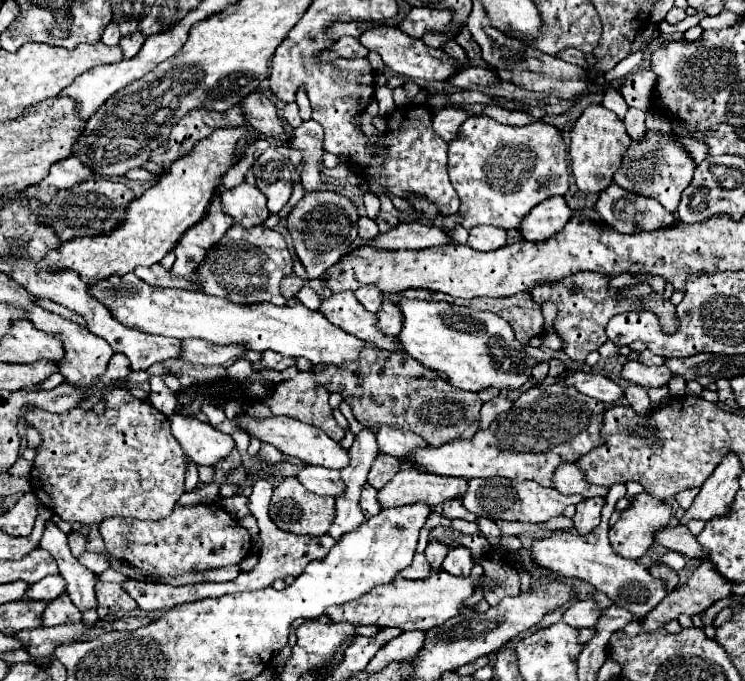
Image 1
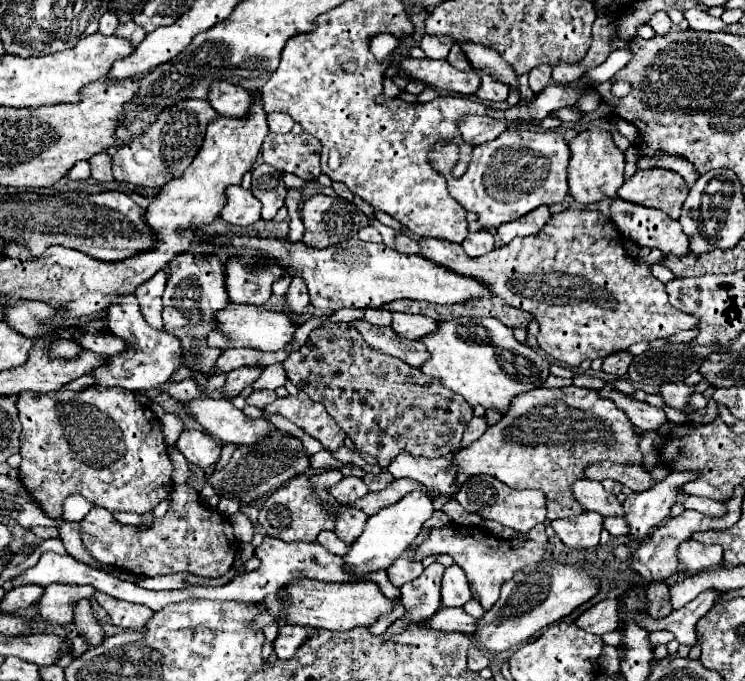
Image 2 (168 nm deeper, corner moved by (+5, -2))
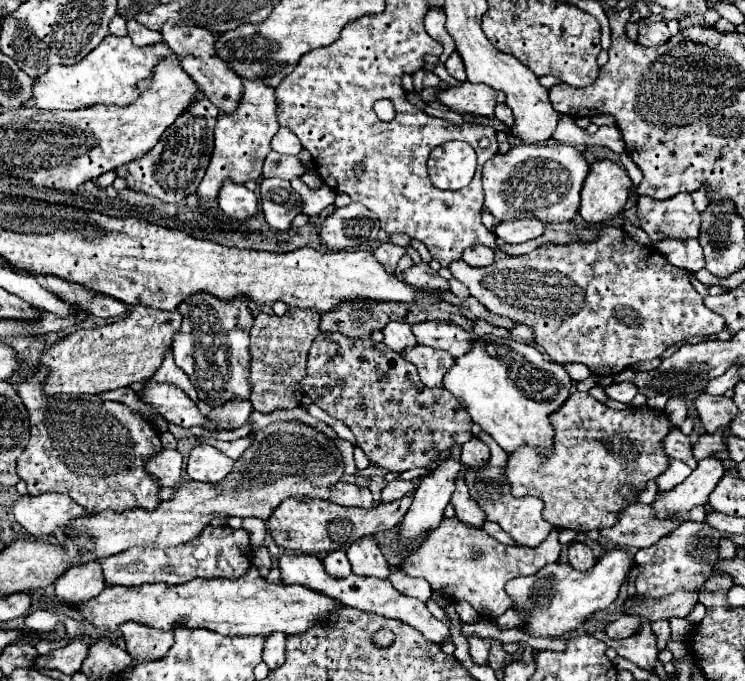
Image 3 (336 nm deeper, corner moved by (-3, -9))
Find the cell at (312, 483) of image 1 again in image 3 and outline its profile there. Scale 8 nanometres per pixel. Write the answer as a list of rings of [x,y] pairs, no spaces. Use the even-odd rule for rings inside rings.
[[[372,536],[352,544],[352,548],[348,548],[348,560],[352,566],[352,574],[374,578],[388,578],[390,574],[390,566]]]

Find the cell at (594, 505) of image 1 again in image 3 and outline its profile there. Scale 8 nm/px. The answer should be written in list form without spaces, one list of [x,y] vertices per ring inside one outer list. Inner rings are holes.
[[[576,542],[572,546],[568,546],[568,564],[574,568],[574,570],[588,570],[596,564],[596,558],[592,554],[592,548],[582,544],[582,542]]]

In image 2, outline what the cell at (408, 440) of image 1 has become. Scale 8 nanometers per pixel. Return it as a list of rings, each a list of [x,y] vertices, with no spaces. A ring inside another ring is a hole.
[[[400,451],[396,459],[388,465],[388,471],[396,479],[414,479],[428,489],[440,491],[440,495],[454,495],[456,493],[456,471],[450,469],[452,453],[436,459],[428,459],[422,455],[412,455],[408,451]]]

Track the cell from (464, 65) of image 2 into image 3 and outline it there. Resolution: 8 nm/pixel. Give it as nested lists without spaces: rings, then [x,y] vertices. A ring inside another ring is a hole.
[[[452,52],[450,54],[450,58],[446,60],[446,70],[448,70],[448,74],[450,76],[454,76],[456,80],[460,80],[460,82],[464,82],[466,80],[466,72],[464,72],[464,62],[460,60],[460,56],[456,54],[456,52]]]

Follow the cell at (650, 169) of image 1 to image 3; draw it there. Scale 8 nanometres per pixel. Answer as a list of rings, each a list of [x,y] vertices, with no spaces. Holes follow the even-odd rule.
[[[680,194],[660,204],[644,196],[638,200],[638,216],[640,228],[648,234],[652,244],[666,238],[688,240],[700,236],[702,220],[692,204],[690,194]]]

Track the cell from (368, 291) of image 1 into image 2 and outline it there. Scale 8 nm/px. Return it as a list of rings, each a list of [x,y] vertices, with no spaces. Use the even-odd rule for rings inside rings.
[[[366,307],[366,309],[364,309],[364,319],[366,319],[368,323],[374,323],[374,325],[390,325],[390,321],[392,321],[392,313],[386,311],[386,309]]]

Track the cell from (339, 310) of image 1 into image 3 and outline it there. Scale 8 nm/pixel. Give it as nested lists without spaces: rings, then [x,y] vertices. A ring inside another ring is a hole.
[[[416,346],[412,352],[404,352],[404,358],[418,368],[420,380],[428,388],[442,388],[444,374],[454,366],[452,354],[430,346]]]

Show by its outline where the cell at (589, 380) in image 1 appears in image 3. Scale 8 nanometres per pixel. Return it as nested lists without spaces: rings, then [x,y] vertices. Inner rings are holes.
[[[678,428],[672,432],[672,434],[668,434],[666,436],[666,440],[664,440],[664,450],[666,450],[666,454],[670,456],[670,458],[674,458],[674,460],[682,460],[684,464],[688,464],[692,470],[696,468],[696,460],[694,460],[694,456],[692,456],[692,446],[690,446],[690,442],[688,442],[688,436],[684,436]]]

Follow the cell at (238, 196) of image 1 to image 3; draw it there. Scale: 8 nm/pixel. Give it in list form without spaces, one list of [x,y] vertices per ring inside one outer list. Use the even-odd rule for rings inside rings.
[[[224,180],[218,192],[218,206],[226,216],[236,220],[246,220],[258,212],[258,198],[242,184],[234,184],[232,180]]]

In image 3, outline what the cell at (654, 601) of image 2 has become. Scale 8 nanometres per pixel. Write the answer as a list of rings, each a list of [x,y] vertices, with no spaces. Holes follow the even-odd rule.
[[[660,620],[660,622],[654,622],[652,624],[652,634],[656,636],[656,646],[658,650],[664,650],[668,640],[670,640],[670,624],[668,620]]]

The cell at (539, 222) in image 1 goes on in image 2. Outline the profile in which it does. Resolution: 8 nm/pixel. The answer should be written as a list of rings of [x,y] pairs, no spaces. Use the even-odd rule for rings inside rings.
[[[540,207],[534,209],[532,213],[510,221],[508,225],[500,225],[498,229],[498,237],[502,239],[502,243],[510,243],[514,237],[528,237],[528,235],[536,235],[540,233],[540,229],[548,223],[548,219],[552,217],[548,207]]]

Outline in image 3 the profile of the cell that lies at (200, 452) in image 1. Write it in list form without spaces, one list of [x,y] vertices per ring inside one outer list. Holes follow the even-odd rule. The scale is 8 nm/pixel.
[[[200,444],[190,452],[186,474],[198,482],[220,482],[234,466],[234,460],[208,444]]]

